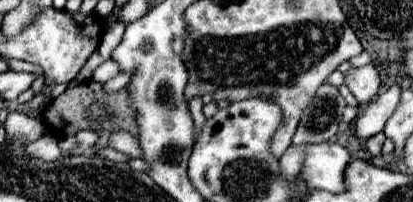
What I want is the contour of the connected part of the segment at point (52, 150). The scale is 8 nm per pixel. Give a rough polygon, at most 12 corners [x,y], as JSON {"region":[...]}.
{"region":[[51,135],[29,143],[25,153],[43,161],[61,157]]}

